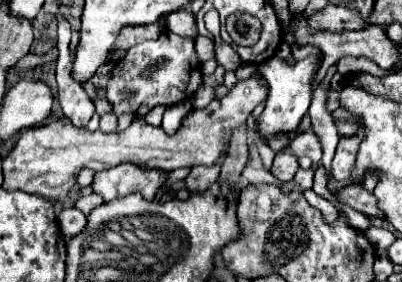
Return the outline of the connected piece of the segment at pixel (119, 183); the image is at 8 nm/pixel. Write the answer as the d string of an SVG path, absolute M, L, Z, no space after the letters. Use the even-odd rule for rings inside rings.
M124 162L110 170L98 172L94 176L92 188L106 202L122 198L122 196L130 196L134 192L140 192L146 200L154 200L156 190L166 180L168 180L168 172L164 172L164 170L146 170L142 166Z

